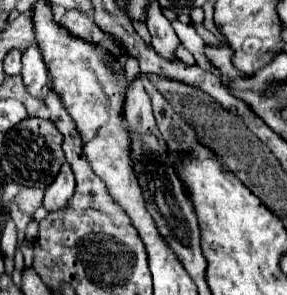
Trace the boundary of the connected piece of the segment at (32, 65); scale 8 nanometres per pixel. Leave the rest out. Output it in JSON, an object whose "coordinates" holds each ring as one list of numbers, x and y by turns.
{"coordinates":[[28,46,22,54,22,78,32,96,42,98,42,90,48,84,48,72,42,62,42,54,36,46]]}

